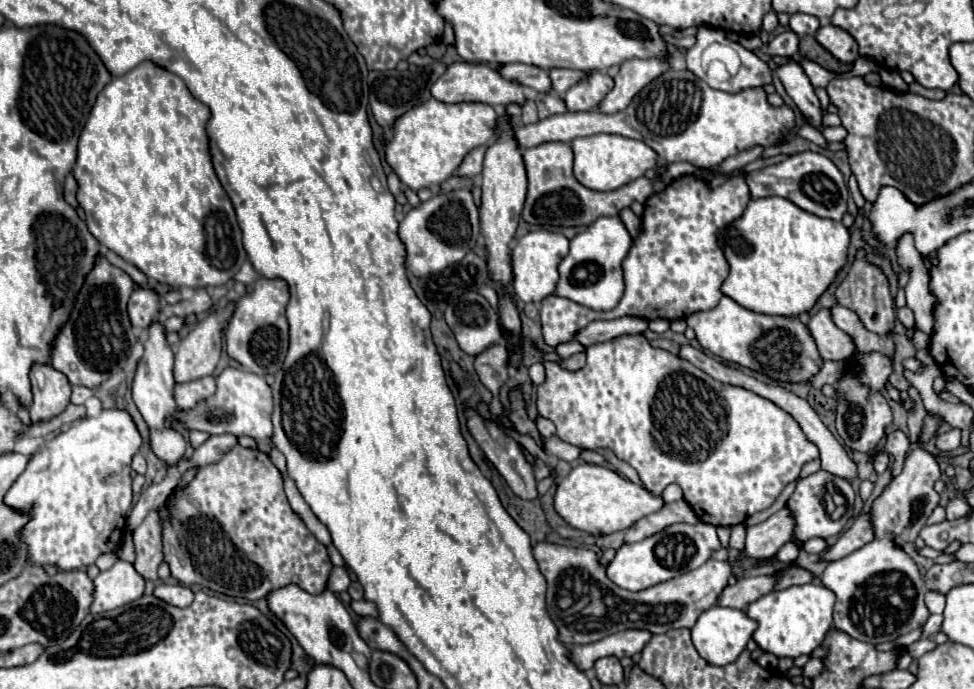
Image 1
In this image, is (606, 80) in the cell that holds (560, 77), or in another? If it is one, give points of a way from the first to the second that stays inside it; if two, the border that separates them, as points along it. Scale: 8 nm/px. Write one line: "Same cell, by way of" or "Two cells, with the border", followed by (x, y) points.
Two cells, with the border (563, 96), (565, 95), (565, 92), (569, 88), (571, 88), (571, 86), (577, 84), (579, 80), (583, 80), (583, 78), (586, 76), (586, 73)

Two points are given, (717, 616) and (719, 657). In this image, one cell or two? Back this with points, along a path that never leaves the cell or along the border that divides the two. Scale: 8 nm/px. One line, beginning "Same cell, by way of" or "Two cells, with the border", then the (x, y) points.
Same cell, by way of (706, 623)

